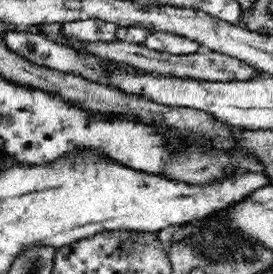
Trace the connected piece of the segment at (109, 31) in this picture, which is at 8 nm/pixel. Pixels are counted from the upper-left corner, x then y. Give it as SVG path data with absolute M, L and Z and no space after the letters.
M86 19L78 22L62 23L60 33L64 37L76 37L81 41L118 41L115 36L118 25L102 19Z

